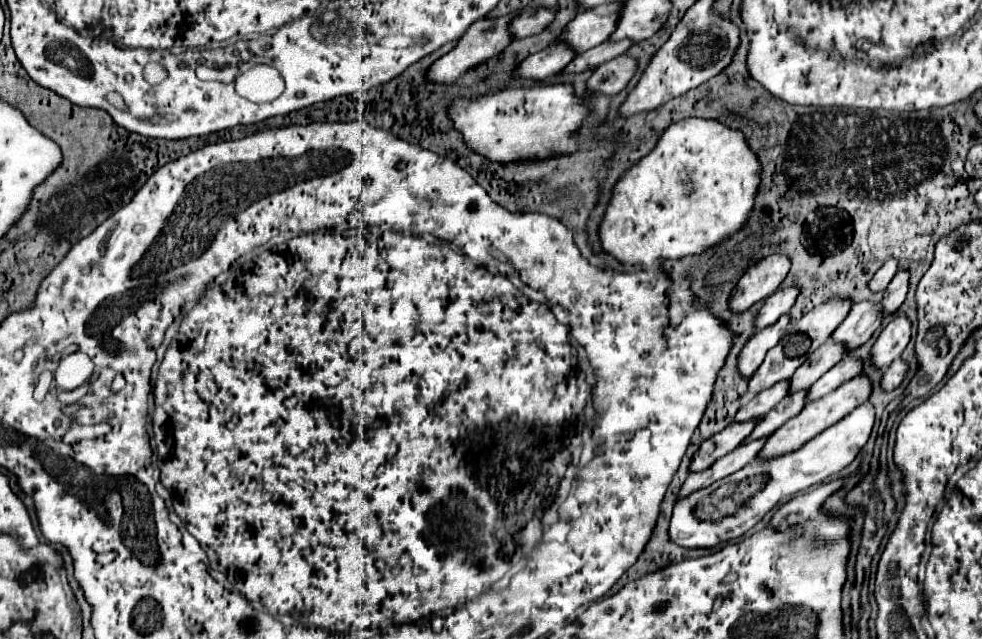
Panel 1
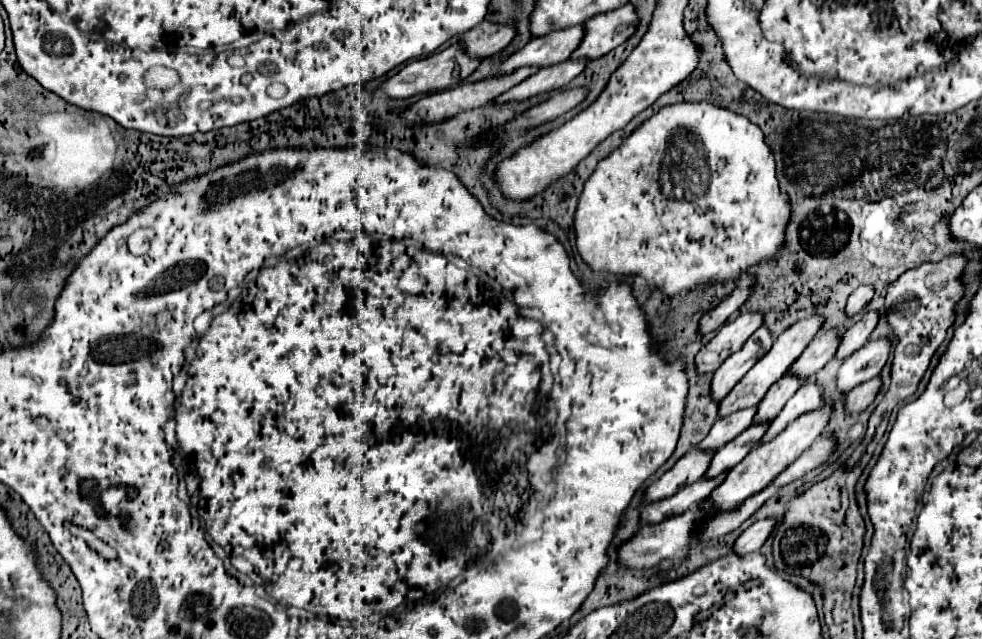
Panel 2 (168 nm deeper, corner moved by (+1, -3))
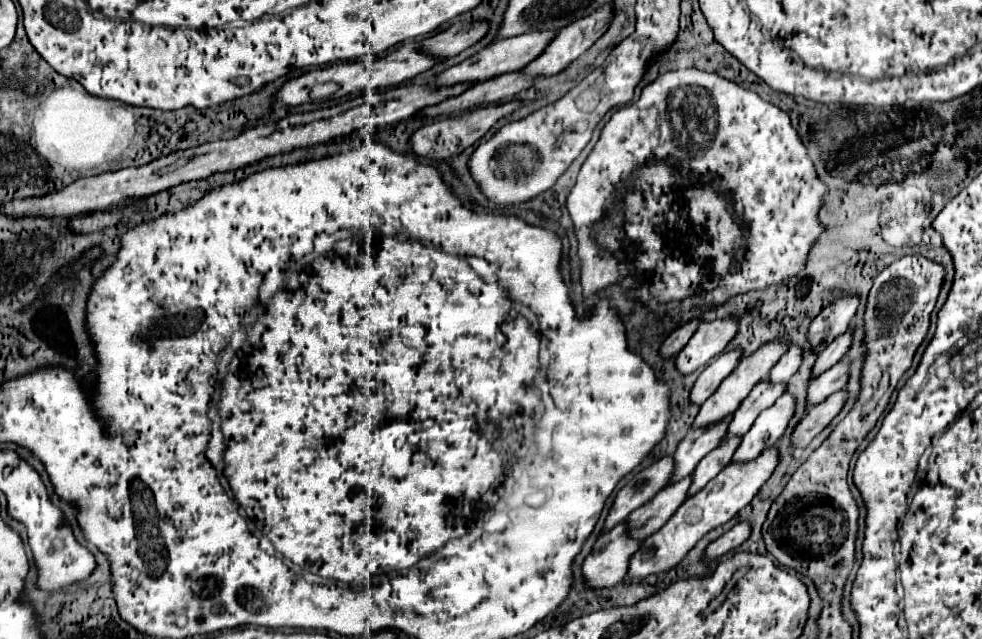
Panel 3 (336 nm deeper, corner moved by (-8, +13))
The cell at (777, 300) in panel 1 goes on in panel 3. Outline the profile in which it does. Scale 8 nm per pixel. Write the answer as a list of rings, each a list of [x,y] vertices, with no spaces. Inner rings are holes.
[[[729,316],[715,322],[699,324],[697,334],[685,344],[685,348],[675,356],[675,368],[679,374],[687,376],[697,368],[703,368],[711,358],[719,356],[727,342],[733,340],[737,332],[737,318]]]

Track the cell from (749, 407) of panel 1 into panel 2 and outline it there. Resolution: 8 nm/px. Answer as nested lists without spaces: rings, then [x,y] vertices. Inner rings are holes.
[[[746,408],[746,410],[734,412],[732,416],[718,418],[710,434],[700,442],[698,448],[704,448],[704,450],[722,448],[724,444],[734,440],[738,434],[742,434],[752,424],[752,416],[756,416],[756,408]]]

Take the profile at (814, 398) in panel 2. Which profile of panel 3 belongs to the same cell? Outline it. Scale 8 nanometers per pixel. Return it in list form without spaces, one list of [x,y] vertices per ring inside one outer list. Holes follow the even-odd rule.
[[[783,394],[771,408],[763,410],[751,430],[741,438],[741,444],[737,452],[733,454],[733,464],[745,464],[749,460],[755,460],[763,450],[771,448],[781,434],[785,432],[791,416],[793,416],[795,400],[791,394]]]

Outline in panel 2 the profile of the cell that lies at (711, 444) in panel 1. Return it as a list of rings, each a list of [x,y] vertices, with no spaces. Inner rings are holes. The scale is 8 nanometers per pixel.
[[[692,448],[688,450],[672,470],[668,470],[660,480],[656,480],[648,490],[646,490],[646,500],[662,500],[678,490],[682,490],[686,484],[694,484],[696,480],[704,478],[708,464],[712,462],[716,452],[704,452],[702,448]]]

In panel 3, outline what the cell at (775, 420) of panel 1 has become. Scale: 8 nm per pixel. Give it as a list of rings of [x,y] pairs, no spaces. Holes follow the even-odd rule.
[[[731,438],[729,442],[725,442],[725,444],[717,446],[715,450],[711,450],[711,452],[697,464],[697,468],[695,468],[693,474],[691,474],[693,480],[691,480],[691,486],[689,486],[689,496],[697,494],[709,480],[713,480],[713,478],[729,464],[729,460],[731,460],[735,448],[739,446],[739,442],[741,442],[741,438]]]

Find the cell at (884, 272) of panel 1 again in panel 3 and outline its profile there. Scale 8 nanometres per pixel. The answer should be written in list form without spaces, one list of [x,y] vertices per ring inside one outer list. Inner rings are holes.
[[[849,294],[823,308],[817,314],[817,318],[811,320],[807,330],[807,342],[813,354],[821,354],[839,334],[843,334],[849,328],[849,322],[855,316],[857,306],[857,296]]]

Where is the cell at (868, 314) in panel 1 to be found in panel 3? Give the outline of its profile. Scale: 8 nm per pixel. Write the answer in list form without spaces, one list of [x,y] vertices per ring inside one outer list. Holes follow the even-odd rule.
[[[797,346],[789,348],[781,356],[781,360],[771,368],[771,372],[767,376],[767,382],[769,384],[785,384],[785,382],[789,382],[789,378],[797,372],[797,368],[801,364],[801,354],[803,354],[801,348],[797,348]]]

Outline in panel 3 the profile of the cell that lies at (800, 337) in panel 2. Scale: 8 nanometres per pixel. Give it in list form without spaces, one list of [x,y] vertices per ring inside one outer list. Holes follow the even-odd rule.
[[[771,342],[771,344],[765,344],[765,346],[761,346],[757,352],[753,352],[751,356],[747,356],[747,358],[743,358],[739,364],[737,364],[737,370],[733,370],[721,384],[719,384],[719,388],[701,404],[701,408],[699,408],[699,414],[697,414],[697,418],[695,418],[695,422],[693,422],[693,426],[695,428],[707,428],[707,426],[711,426],[711,424],[717,424],[717,422],[721,422],[721,420],[725,420],[725,416],[729,416],[731,412],[735,412],[735,408],[741,404],[741,400],[761,382],[761,380],[765,380],[765,376],[769,374],[769,370],[773,368],[773,364],[785,354],[785,344],[783,342]]]

